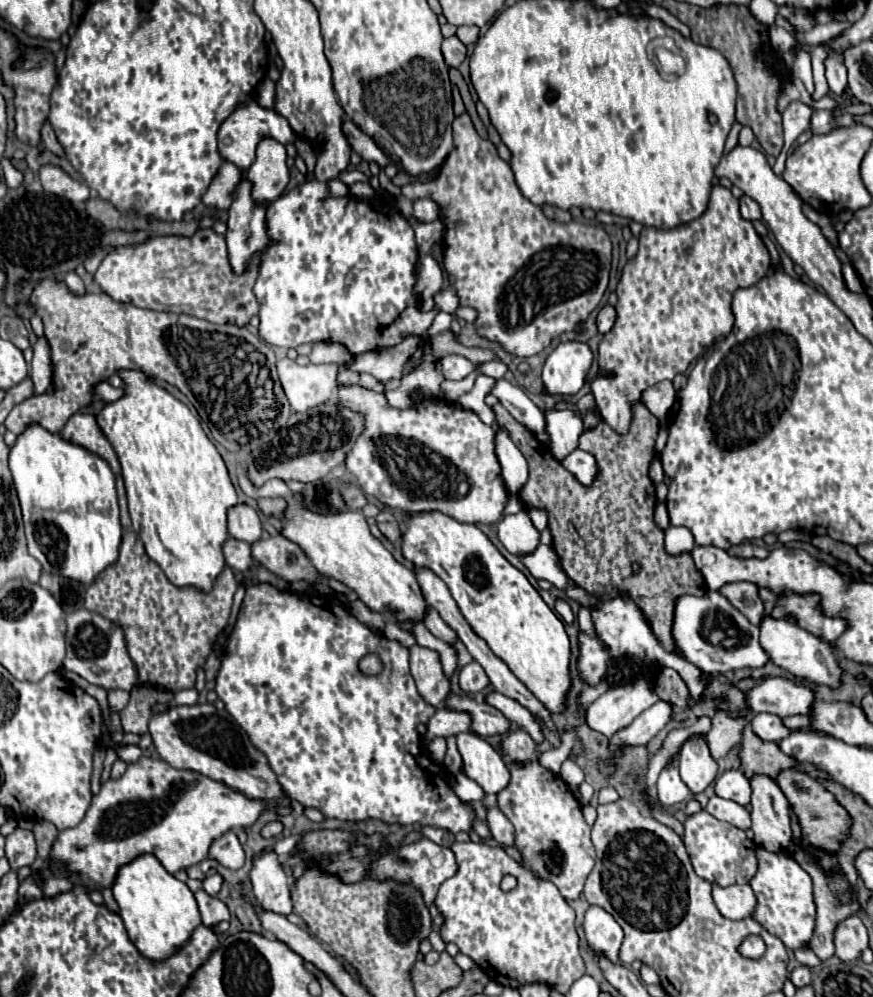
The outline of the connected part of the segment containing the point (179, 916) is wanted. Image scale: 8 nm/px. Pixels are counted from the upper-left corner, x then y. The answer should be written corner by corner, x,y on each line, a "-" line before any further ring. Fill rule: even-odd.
141,855
133,863
121,867
113,885
113,895
121,909
121,919
129,939
141,955
155,963
169,959
169,955
175,955
185,947
185,943
189,943
189,935
193,935
201,925
201,913
189,887
169,875
153,855

